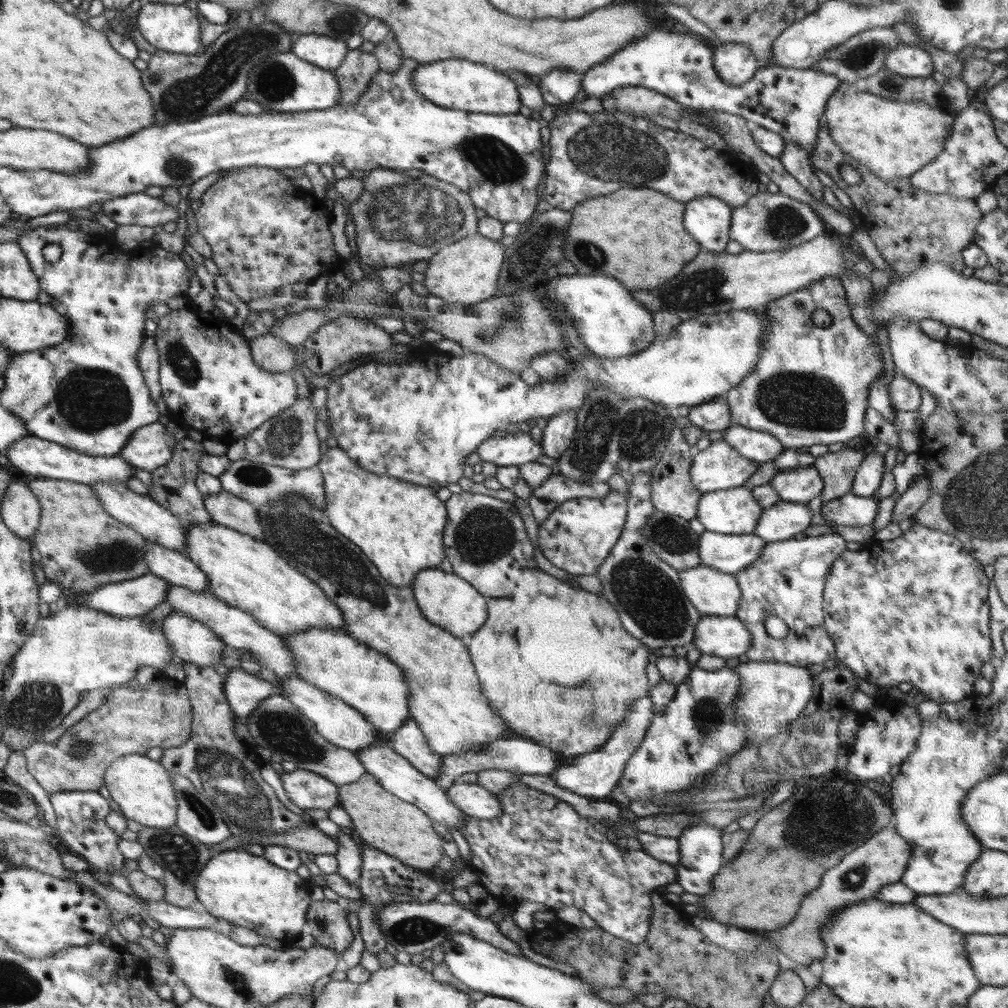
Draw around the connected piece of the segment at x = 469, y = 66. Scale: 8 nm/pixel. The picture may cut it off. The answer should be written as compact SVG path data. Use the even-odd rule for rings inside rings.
M465 59L423 63L414 70L414 88L432 103L453 111L468 113L508 114L519 112L520 88L508 75Z

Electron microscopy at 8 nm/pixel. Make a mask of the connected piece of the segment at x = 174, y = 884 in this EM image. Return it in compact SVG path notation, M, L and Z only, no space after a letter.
M176 824L166 828L144 827L137 832L137 841L145 854L163 868L161 880L165 888L163 900L181 907L190 907L192 902L197 902L194 883L200 871L210 860L208 848L194 837L188 836Z

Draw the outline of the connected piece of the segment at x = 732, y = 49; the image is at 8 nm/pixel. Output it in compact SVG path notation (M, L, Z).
M717 43L714 45L714 67L722 83L741 86L761 69L761 62L744 43Z

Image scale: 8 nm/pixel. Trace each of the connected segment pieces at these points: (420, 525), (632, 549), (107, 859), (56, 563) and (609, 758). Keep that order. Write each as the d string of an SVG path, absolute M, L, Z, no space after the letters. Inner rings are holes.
M338 447L329 448L326 453L321 455L321 459L317 465L323 474L325 513L326 516L328 516L328 522L330 522L340 534L344 534L346 538L350 538L352 542L358 542L358 546L362 546L362 550L366 550L366 554L370 554L370 558L374 558L373 564L380 571L381 577L384 578L386 582L392 584L394 587L412 586L416 581L418 573L421 573L426 569L438 568L438 566L440 566L440 562L444 560L442 538L444 538L444 527L446 527L446 508L444 508L444 501L440 502L440 500L436 498L433 488L430 488L429 486L420 486L419 484L408 482L407 480L392 478L385 474L374 474L358 465L348 454L346 454L345 450Z
M648 470L640 471L634 475L633 483L628 484L628 521L625 530L608 560L595 575L602 583L602 596L617 609L622 626L634 638L654 649L689 646L694 638L695 626L703 615L685 597L680 583L680 571L658 558L644 537L643 528L648 526L655 512L651 473Z
M69 790L51 795L50 803L57 818L56 835L68 846L69 852L82 855L89 862L90 868L99 875L104 873L110 876L112 869L122 874L123 864L127 859L117 847L117 842L122 839L120 834L116 834L114 829L105 823L112 812L109 800L90 790Z
M34 478L28 485L41 505L40 526L32 537L34 547L41 555L47 581L58 584L62 594L76 600L102 586L130 581L149 572L146 550L151 542L108 514L92 486L52 478Z
M649 695L644 698L637 698L631 704L631 713L627 714L622 725L615 730L613 736L600 749L593 753L581 755L579 758L566 766L560 765L555 771L549 774L555 783L570 789L572 792L586 797L595 797L603 800L610 795L625 769L626 761L634 754L634 751L641 745L642 739L650 726L651 720L655 717L652 712L652 703Z

